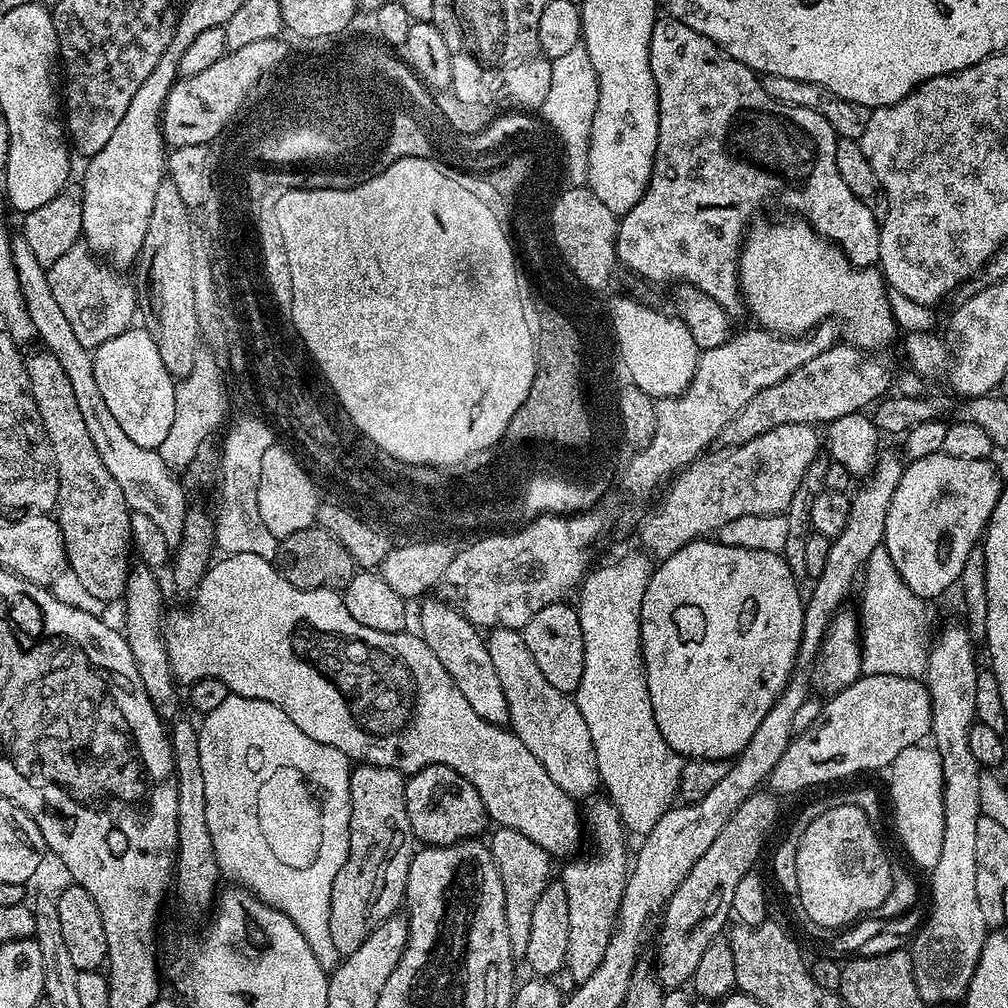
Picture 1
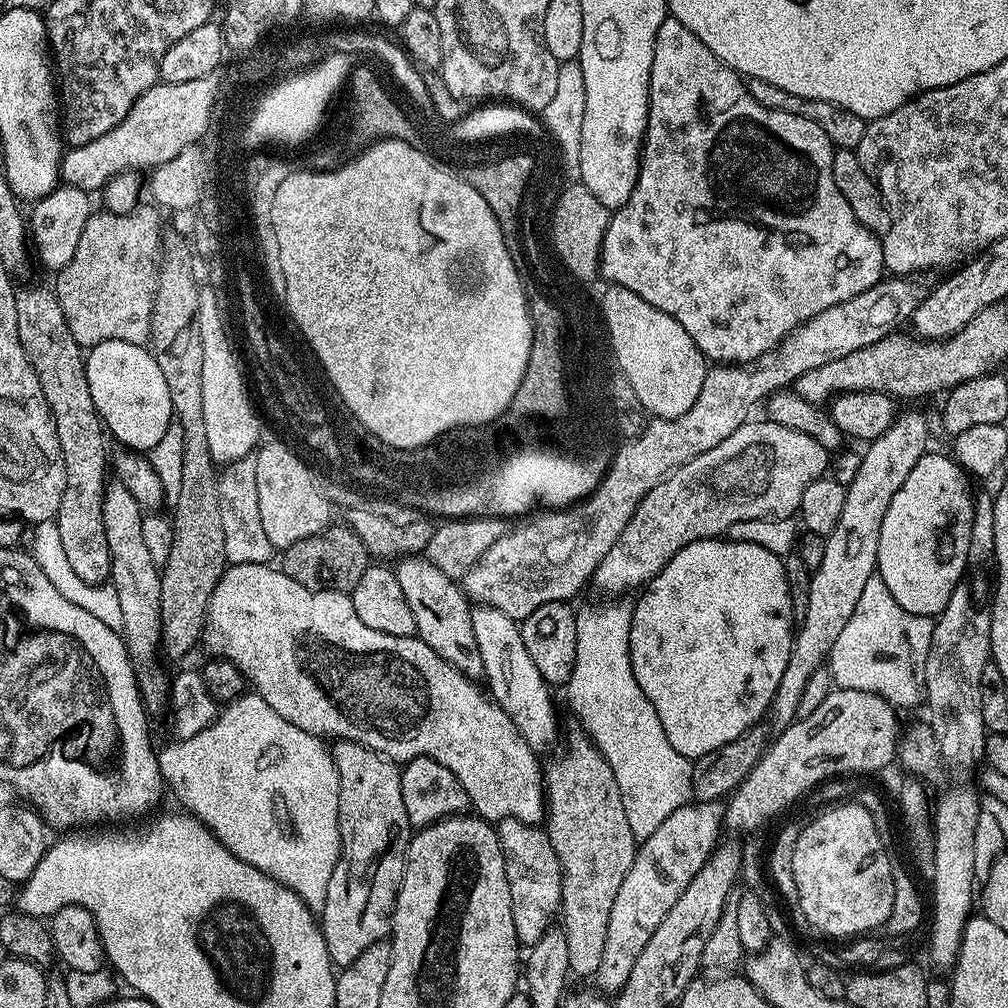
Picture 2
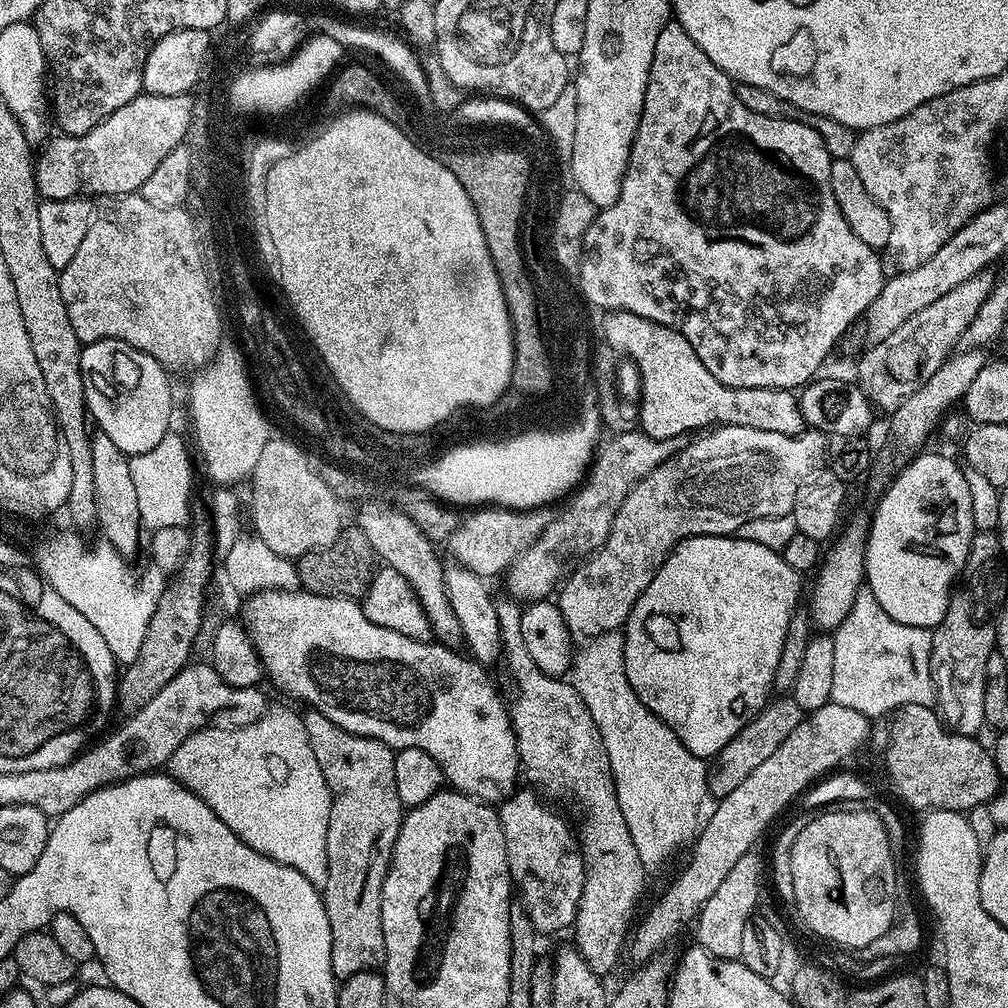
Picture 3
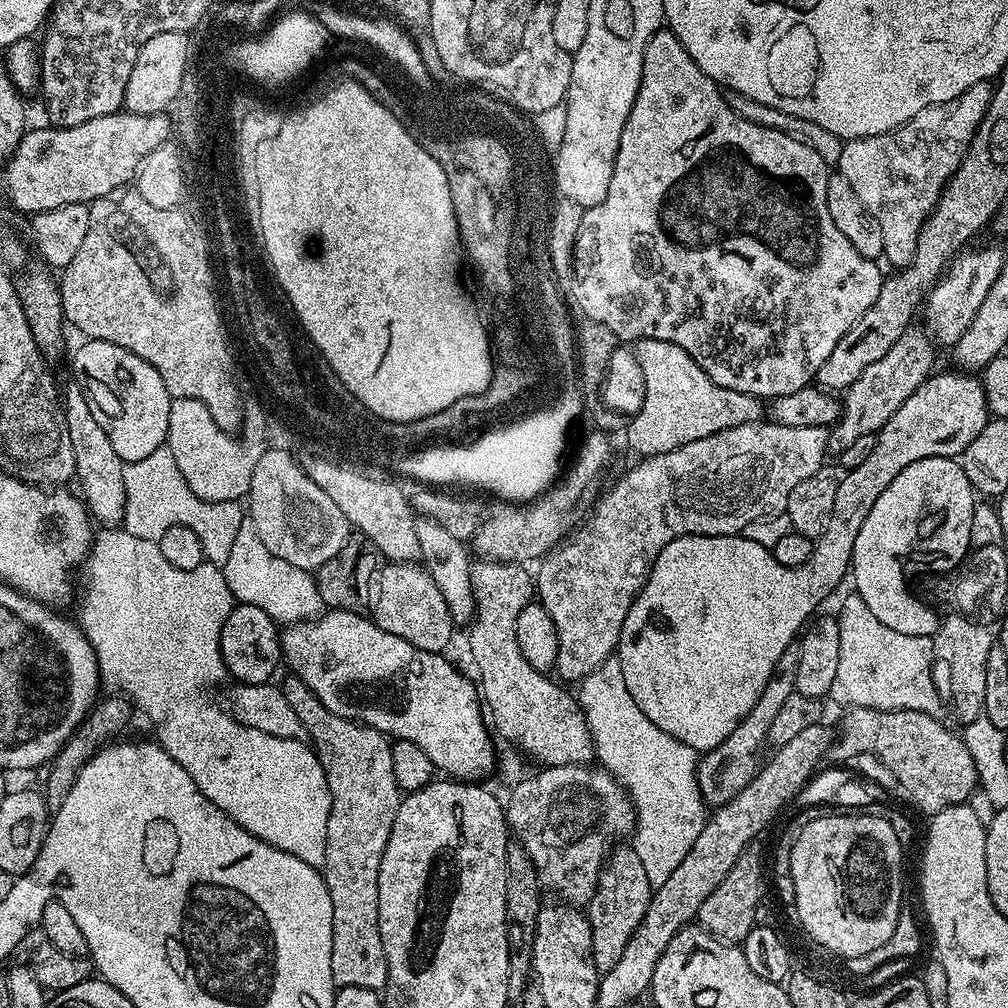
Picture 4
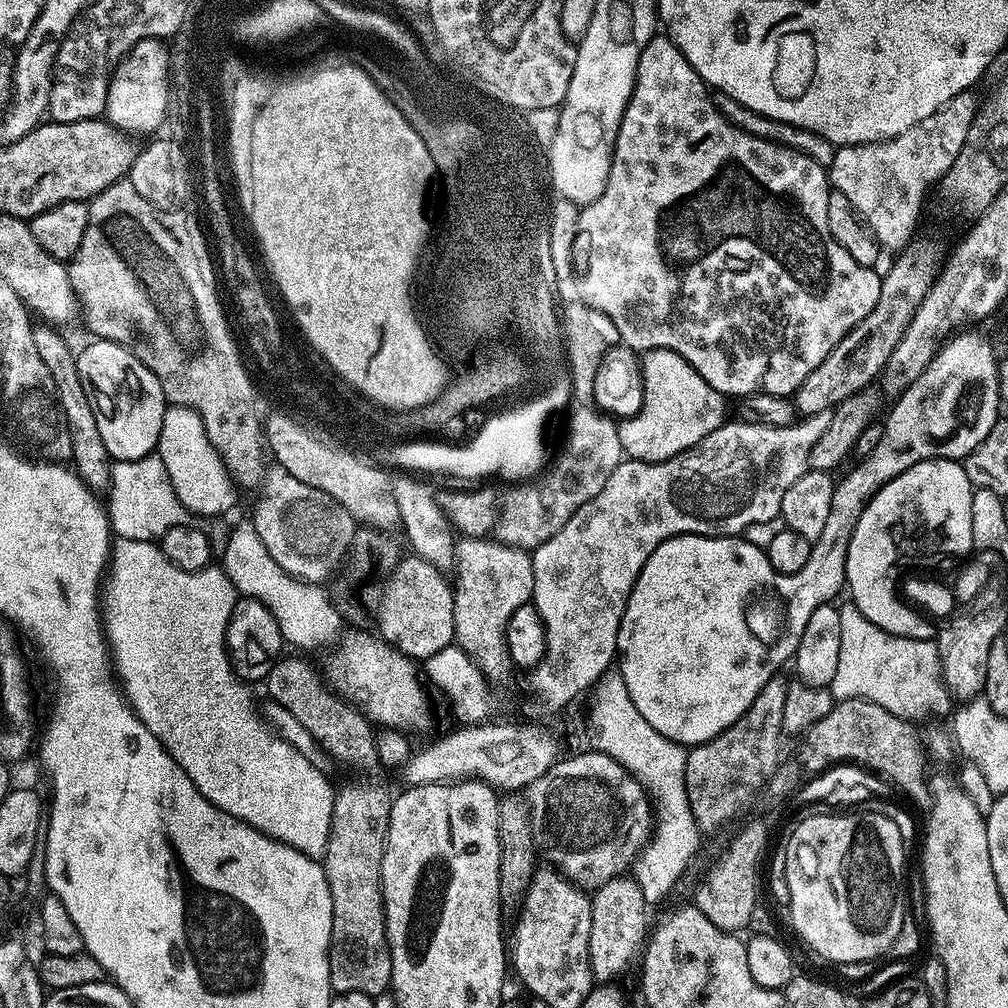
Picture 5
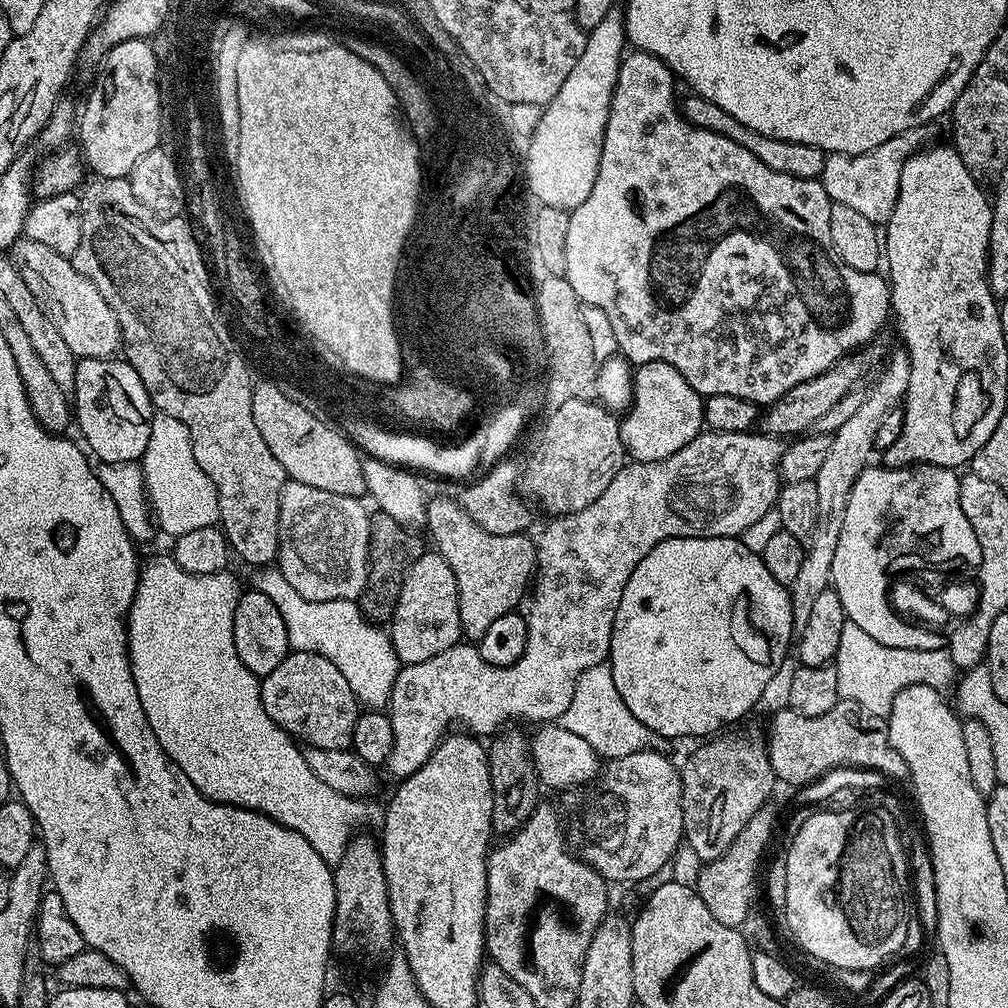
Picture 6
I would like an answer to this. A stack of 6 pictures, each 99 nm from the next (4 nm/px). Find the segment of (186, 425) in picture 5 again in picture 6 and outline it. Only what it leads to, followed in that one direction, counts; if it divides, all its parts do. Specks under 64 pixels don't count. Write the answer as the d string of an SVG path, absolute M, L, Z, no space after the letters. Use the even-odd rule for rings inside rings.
M156 412L152 417L150 426L150 442L146 446L142 457L144 469L144 488L148 491L149 505L158 517L158 528L171 534L187 532L190 528L210 528L220 519L220 507L218 506L218 494L214 482L198 466L192 449L190 430L178 418L170 418L170 414Z

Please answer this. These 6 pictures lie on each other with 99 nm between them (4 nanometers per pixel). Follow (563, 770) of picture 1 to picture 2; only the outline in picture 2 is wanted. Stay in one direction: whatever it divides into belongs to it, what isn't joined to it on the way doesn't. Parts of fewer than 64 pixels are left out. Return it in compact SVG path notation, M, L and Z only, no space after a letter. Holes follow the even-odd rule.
M481 604L472 609L474 638L478 642L478 650L484 663L483 677L488 680L487 691L496 705L518 726L522 738L533 751L550 747L560 736L560 724L556 721L556 704L552 701L550 685L538 674L538 666L530 659L526 646L522 646L522 634L517 621L512 620L502 610L494 610Z

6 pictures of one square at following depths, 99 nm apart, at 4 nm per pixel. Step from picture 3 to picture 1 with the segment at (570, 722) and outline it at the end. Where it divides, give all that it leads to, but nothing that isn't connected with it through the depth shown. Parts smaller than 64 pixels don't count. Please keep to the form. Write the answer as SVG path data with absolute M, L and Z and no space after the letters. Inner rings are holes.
M607 798L593 799L586 808L586 832L592 835L592 853L569 859L562 883L570 904L570 943L566 945L566 972L579 982L590 978L606 954L606 942L616 929L618 910L630 871L630 848L624 841L626 829L618 810Z

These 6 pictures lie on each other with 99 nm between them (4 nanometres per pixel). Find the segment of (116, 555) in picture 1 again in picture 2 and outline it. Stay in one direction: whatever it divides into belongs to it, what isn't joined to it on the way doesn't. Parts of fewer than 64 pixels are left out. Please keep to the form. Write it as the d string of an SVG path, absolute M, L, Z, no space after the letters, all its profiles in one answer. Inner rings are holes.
M32 284L29 288L17 287L15 293L18 310L18 342L22 342L22 350L30 366L34 366L34 374L38 374L38 386L42 386L42 394L50 406L50 414L54 418L58 434L58 446L62 446L62 462L66 466L66 490L62 494L62 502L54 517L58 534L62 537L62 550L66 550L70 570L74 570L74 574L78 574L82 582L103 584L112 574L110 550L106 546L106 526L102 526L102 502L106 483L104 471L107 468L109 471L110 460L104 457L106 429L96 413L94 398L90 398L90 386L86 382L84 373L86 356L74 334L70 334L70 326L62 314L62 306L51 287L43 288L40 284Z

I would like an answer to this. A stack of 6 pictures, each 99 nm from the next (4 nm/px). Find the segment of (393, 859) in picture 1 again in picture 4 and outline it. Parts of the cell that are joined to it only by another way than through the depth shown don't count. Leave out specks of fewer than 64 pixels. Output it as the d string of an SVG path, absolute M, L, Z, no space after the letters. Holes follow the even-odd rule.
M289 675L288 681L282 684L284 693L286 694L286 702L290 702L294 714L298 714L298 722L302 722L305 737L310 741L310 747L315 752L318 762L322 766L322 770L326 774L326 782L330 790L330 814L324 821L324 862L322 865L322 875L328 893L330 894L330 902L334 910L334 922L332 923L332 949L330 950L330 970L332 971L332 981L337 988L345 988L346 986L362 986L368 990L380 992L388 984L388 959L386 958L386 950L382 946L382 930L378 930L378 870L382 866L382 854L386 850L386 842L390 838L390 830L394 826L394 818L398 814L398 806L402 799L402 793L398 782L394 778L394 758L392 757L392 744L389 737L383 732L374 730L370 726L360 724L357 720L347 720L338 714L334 714L334 710L326 710L326 706L322 706L322 702L310 690L310 686L306 686L306 682L302 682L297 676Z

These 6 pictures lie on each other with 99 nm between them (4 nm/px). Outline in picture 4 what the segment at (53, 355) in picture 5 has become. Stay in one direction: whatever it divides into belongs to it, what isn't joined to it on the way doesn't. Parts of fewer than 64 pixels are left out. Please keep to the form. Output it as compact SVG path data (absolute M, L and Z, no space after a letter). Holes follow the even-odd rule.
M75 382L69 384L69 388L65 392L63 389L62 403L64 417L70 430L70 446L74 446L75 479L80 480L78 492L86 501L91 519L97 525L104 524L100 526L112 530L124 523L124 511L126 510L125 462L122 458L118 458L106 430L102 430L101 424L94 419L94 414L90 411L84 391L81 390L79 384Z

